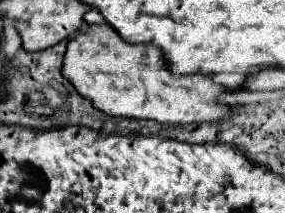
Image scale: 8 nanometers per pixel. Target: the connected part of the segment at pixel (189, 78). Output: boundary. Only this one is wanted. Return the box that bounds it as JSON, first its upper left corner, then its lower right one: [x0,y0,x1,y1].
[63,24,229,124]

